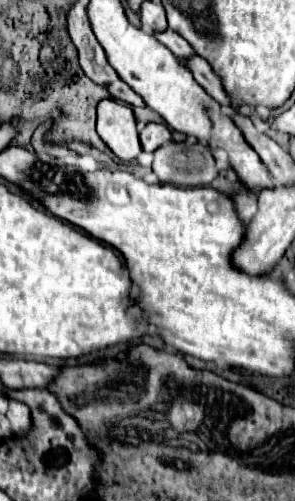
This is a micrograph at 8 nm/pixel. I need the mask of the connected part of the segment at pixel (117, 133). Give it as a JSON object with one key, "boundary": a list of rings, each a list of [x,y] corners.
{"boundary":[[[112,98],[98,104],[98,136],[104,144],[124,162],[134,162],[142,146],[138,142],[136,120],[130,106],[124,106]]]}

